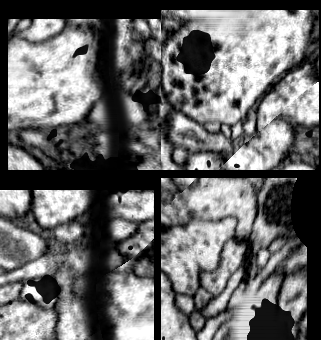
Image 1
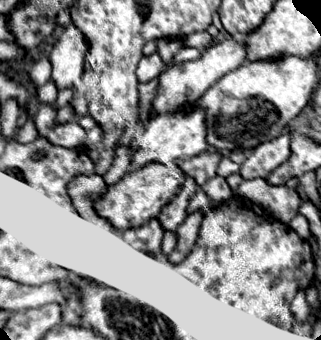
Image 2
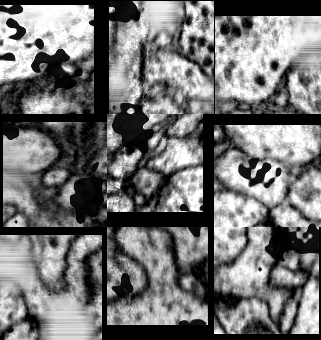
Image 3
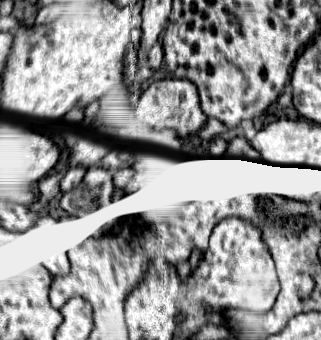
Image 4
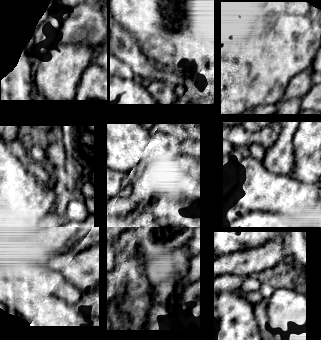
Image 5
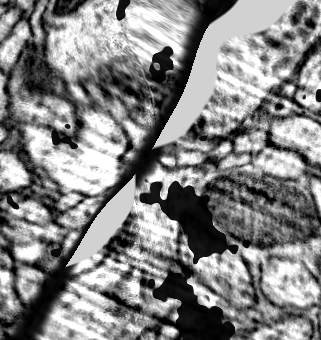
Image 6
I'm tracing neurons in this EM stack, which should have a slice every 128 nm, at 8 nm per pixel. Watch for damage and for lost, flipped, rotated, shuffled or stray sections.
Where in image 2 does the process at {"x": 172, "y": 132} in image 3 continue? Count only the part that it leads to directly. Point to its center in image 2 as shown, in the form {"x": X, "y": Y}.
{"x": 174, "y": 214}

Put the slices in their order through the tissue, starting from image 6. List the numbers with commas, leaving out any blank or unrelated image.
6, 4, 3, 1, 5, 2

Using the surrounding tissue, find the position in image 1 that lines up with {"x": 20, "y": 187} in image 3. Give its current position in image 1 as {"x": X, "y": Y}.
{"x": 51, "y": 241}

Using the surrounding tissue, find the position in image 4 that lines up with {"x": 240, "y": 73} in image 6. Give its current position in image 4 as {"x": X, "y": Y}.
{"x": 246, "y": 79}

